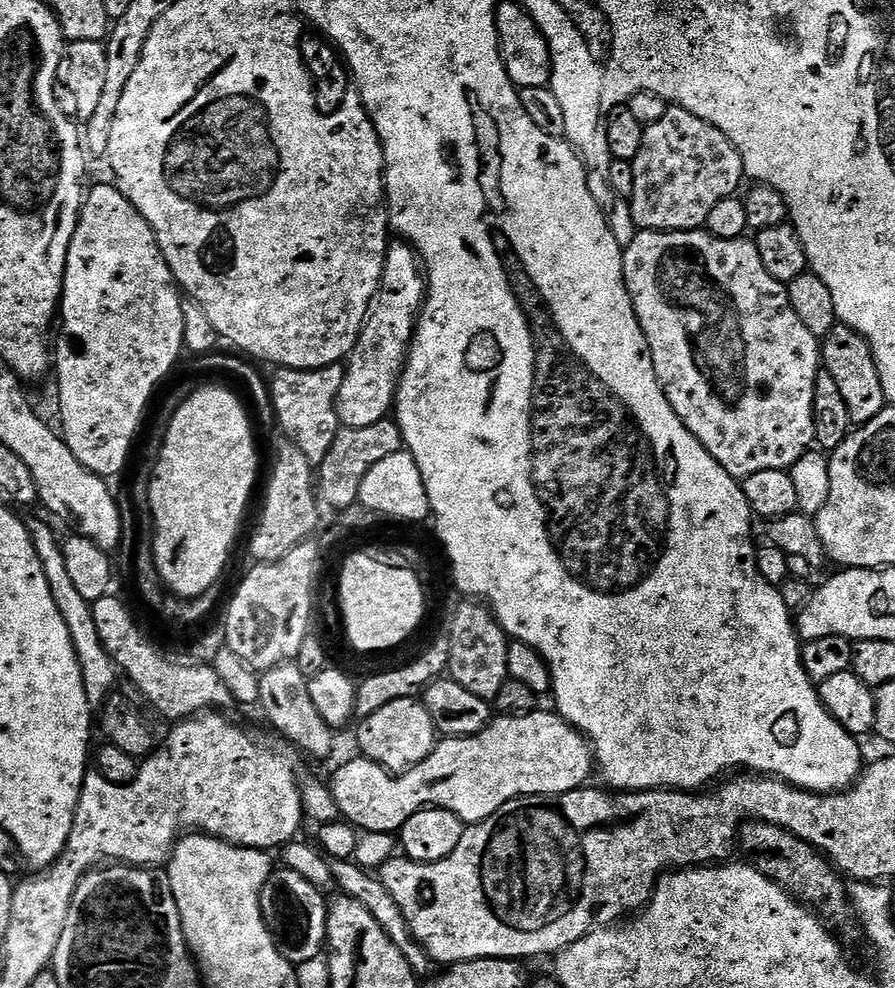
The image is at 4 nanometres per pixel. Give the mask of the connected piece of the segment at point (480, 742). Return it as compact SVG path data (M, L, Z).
M552 710L497 715L488 723L486 730L476 736L441 739L421 764L399 774L389 772L372 760L355 759L333 774L330 787L341 817L361 833L399 833L400 827L424 808L445 808L458 814L465 825L471 826L490 818L490 814L519 796L557 796L583 788L589 783L588 775L594 772L594 753L587 738Z

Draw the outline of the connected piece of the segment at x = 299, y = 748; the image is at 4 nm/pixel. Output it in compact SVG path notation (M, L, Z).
M294 662L279 664L273 668L263 669L259 677L260 701L268 720L285 736L287 743L297 753L305 752L316 760L324 760L332 752L336 744L337 733L328 725L326 718L318 714L314 706L314 698L310 698L309 677L298 670Z

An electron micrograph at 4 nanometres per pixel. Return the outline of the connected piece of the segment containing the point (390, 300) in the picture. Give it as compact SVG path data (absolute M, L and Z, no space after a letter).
M407 242L389 243L379 295L346 361L342 390L338 390L336 413L343 427L374 426L374 422L385 419L393 411L400 374L408 363L408 351L427 290L426 269L416 249Z

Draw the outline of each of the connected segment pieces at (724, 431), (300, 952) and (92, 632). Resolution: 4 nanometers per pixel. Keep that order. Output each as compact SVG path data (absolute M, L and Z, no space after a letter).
M707 230L695 232L645 232L637 231L634 242L623 249L624 285L632 299L634 314L642 326L642 334L648 343L648 349L654 362L654 374L670 402L674 406L674 414L682 418L686 430L698 438L701 446L714 457L738 482L743 482L750 474L758 474L762 470L789 471L802 458L802 454L810 451L816 444L814 430L814 384L818 382L818 374L822 370L822 344L810 330L794 314L790 306L790 298L785 285L770 278L770 270L762 266L762 257L758 255L755 243L751 239L727 240L718 238Z
M291 870L283 871L273 871L260 895L260 905L266 926L282 958L289 960L293 966L298 966L302 962L310 962L310 958L325 951L329 901L324 900L323 894L319 892L321 889L302 878L302 874Z
M36 518L29 519L27 525L34 542L35 553L38 554L38 562L42 562L42 574L46 574L46 582L50 582L50 598L54 598L54 606L58 606L58 614L62 614L62 622L66 622L66 630L70 630L70 642L74 646L74 654L82 670L82 686L86 690L88 703L93 706L103 705L108 697L117 691L118 669L110 658L106 646L102 646L102 638L94 622L92 601L82 598L82 594L70 579L63 547L53 530Z

